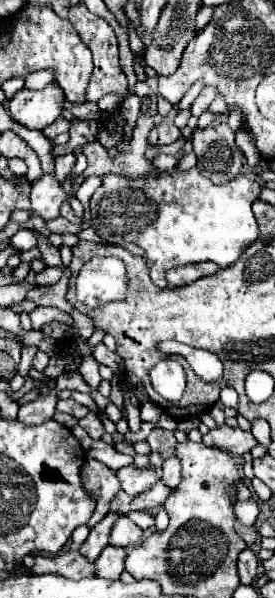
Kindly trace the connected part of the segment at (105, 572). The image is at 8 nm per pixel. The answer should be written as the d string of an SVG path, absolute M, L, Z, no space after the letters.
M107 545L95 561L95 575L115 581L115 579L119 579L119 575L125 569L123 561L125 561L125 549Z

